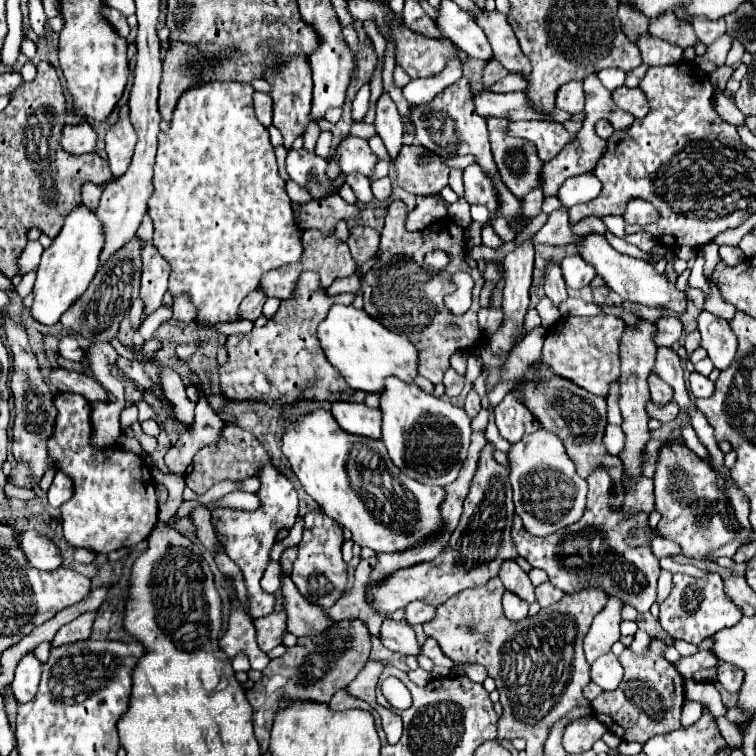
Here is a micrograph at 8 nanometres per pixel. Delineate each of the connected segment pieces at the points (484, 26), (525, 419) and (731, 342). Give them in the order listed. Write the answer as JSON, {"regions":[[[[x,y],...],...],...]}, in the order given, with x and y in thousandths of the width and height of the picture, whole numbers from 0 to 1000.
{"regions":[[[[635,12],[632,20],[630,20],[630,30],[643,44],[643,49],[648,54],[648,62],[653,67],[653,75],[667,89],[675,89],[677,97],[693,97],[690,102],[698,102],[701,83],[698,83],[696,73],[690,70],[690,65],[685,60],[685,52],[680,46],[669,20],[664,20],[659,15]]],[[[677,517],[653,541],[653,557],[659,562],[661,575],[675,586],[685,586],[693,573],[714,567],[709,552],[677,522]]],[[[929,411],[923,417],[923,438],[929,443],[926,456],[934,462],[944,485],[952,491],[958,485],[963,485],[963,480],[971,475],[974,459],[976,459],[974,443],[966,435],[966,427],[937,411]]]]}

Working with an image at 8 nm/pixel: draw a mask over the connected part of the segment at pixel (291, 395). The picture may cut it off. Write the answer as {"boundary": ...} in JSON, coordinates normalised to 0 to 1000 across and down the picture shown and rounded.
{"boundary":[[[405,358],[397,364],[392,393],[376,398],[349,433],[336,433],[325,443],[304,443],[299,448],[302,478],[291,488],[294,522],[304,528],[386,533],[392,528],[450,530],[455,528],[455,520],[463,520],[466,530],[481,530],[487,520],[468,517],[450,496],[444,496],[444,491],[439,491],[439,483],[429,475],[418,448],[418,433],[429,422],[429,414],[434,414],[442,401],[463,403],[466,396],[468,388],[434,393],[418,369],[418,361]]]}

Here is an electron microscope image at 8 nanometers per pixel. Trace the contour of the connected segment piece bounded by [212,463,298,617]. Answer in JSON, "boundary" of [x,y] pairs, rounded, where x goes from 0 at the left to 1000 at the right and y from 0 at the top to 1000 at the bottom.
{"boundary":[[[360,612],[349,615],[341,626],[347,642],[341,647],[341,657],[347,663],[347,671],[341,676],[307,676],[307,673],[286,673],[280,676],[280,692],[286,697],[288,713],[299,721],[299,734],[312,742],[312,747],[320,753],[328,790],[331,790],[331,813],[333,816],[349,816],[362,808],[365,790],[352,784],[344,776],[344,766],[349,761],[349,753],[357,745],[357,729],[365,718],[365,705],[370,700],[384,700],[389,694],[389,687],[394,681],[394,655],[389,642],[362,620]]]}

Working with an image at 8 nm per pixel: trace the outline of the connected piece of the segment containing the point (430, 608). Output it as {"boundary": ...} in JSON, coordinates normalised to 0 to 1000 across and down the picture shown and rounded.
{"boundary":[[[545,795],[540,803],[537,803],[537,821],[542,827],[550,827],[550,824],[563,824],[569,819],[577,816],[577,800],[569,800],[569,798],[558,798],[558,795]]]}

